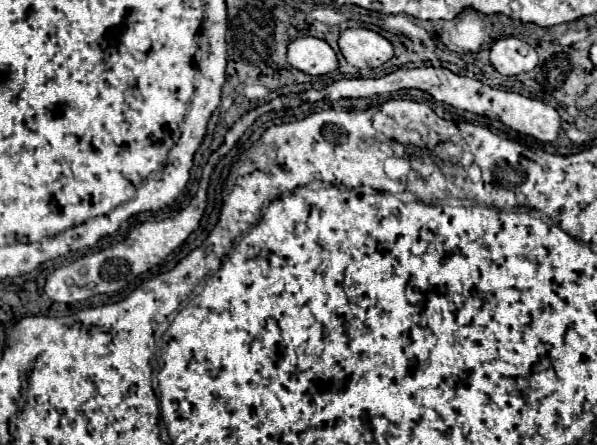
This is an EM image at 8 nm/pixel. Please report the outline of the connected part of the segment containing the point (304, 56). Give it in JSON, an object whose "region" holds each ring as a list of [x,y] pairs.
{"region":[[[300,37],[288,45],[288,63],[308,75],[326,75],[338,67],[338,57],[326,41]]]}

